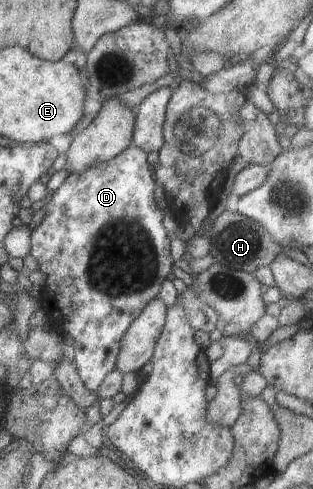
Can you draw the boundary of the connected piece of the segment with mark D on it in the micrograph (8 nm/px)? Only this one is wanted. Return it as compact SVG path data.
M128 146L127 150L124 150L119 156L113 157L110 161L95 165L84 171L84 173L74 172L69 174L64 183L56 191L49 194L48 203L46 204L46 219L31 233L31 254L38 261L39 270L46 277L44 291L41 291L40 306L42 306L41 309L44 310L47 320L46 323L41 323L41 325L48 328L49 331L68 333L73 338L74 361L86 387L93 392L98 392L106 376L117 369L123 337L136 316L158 295L160 284L166 279L166 275L170 273L170 267L172 267L172 257L168 253L168 247L166 249L140 249L140 247L146 247L146 245L148 247L164 247L164 243L168 243L168 234L162 225L162 215L165 213L162 213L158 209L158 205L154 203L154 189L156 187L154 187L154 179L152 179L148 161L146 161L146 152L143 149Z

